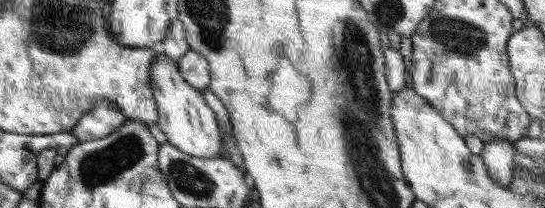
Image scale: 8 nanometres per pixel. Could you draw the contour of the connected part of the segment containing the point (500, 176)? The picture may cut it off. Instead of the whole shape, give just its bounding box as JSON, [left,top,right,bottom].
[479,138,514,184]

